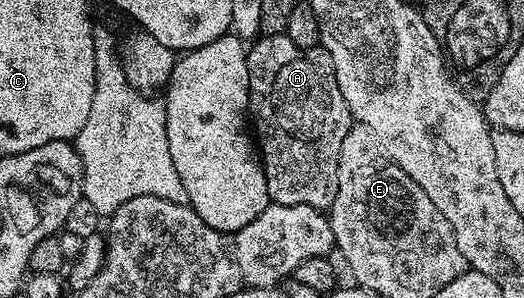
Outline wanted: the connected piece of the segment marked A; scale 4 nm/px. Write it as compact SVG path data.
M282 33L258 38L248 48L245 60L249 74L248 114L270 200L279 205L332 208L343 137L347 137L355 120L339 89L331 57L320 45L299 49Z

